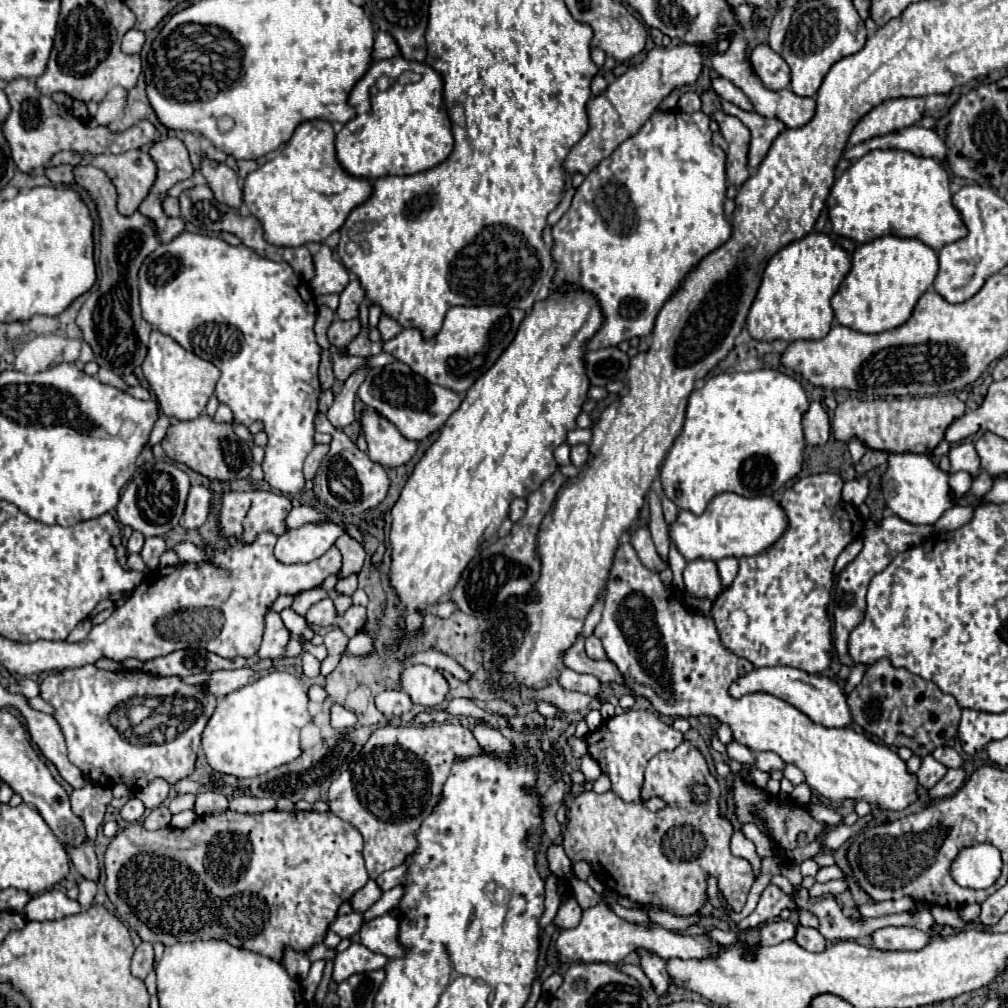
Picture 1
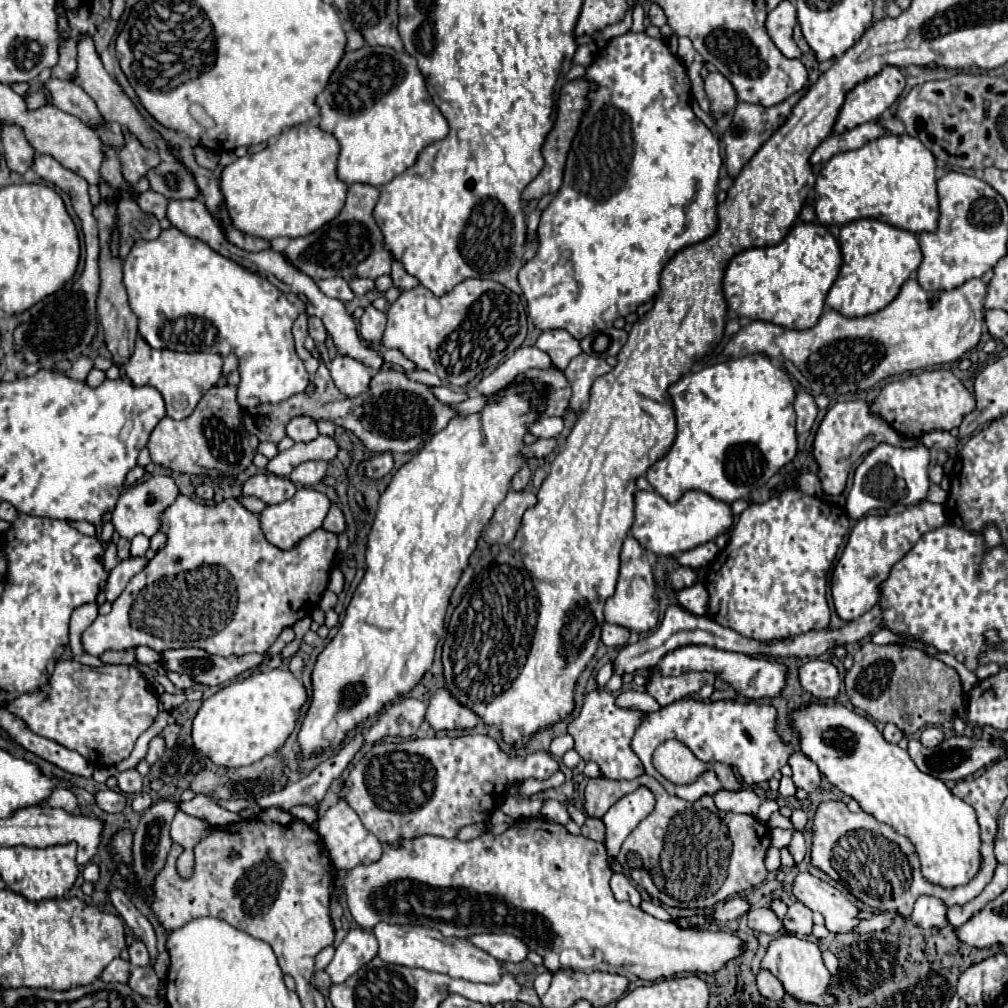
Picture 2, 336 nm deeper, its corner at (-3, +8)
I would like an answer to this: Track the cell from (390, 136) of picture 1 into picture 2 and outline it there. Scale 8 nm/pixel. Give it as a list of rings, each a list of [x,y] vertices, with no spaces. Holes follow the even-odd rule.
[[[362,46],[360,50],[346,52],[334,68],[326,88],[316,96],[316,106],[320,108],[320,128],[340,142],[338,178],[346,184],[362,182],[370,186],[384,186],[394,176],[408,170],[426,146],[448,134],[448,122],[434,106],[416,60],[410,54],[396,52],[392,48]]]

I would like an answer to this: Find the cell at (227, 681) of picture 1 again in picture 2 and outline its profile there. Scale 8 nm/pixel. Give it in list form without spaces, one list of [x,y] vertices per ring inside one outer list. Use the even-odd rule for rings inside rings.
[[[168,672],[166,674],[168,678],[170,678],[170,682],[178,688],[178,690],[186,690],[186,688],[190,688],[190,686],[194,686],[194,682],[186,676],[186,674],[178,674],[178,672]]]

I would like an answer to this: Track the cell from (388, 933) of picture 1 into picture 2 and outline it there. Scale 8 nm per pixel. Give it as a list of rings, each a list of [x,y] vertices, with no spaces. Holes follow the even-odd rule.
[[[380,922],[374,926],[374,936],[378,938],[380,950],[378,956],[388,964],[400,964],[408,968],[424,968],[432,972],[446,974],[450,978],[462,978],[470,982],[482,982],[482,984],[498,984],[500,978],[506,974],[504,964],[484,950],[472,946],[466,938],[446,938],[438,930],[428,930],[422,926],[398,926],[398,924],[386,924]]]

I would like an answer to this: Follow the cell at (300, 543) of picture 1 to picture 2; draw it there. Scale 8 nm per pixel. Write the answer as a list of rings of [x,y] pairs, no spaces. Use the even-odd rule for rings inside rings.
[[[302,488],[290,500],[286,500],[282,504],[266,506],[260,512],[260,526],[270,544],[274,544],[282,550],[290,550],[298,540],[302,540],[304,536],[308,536],[310,532],[314,532],[316,528],[322,526],[326,514],[328,514],[328,508],[330,508],[330,500],[324,494],[316,492],[314,488]]]

